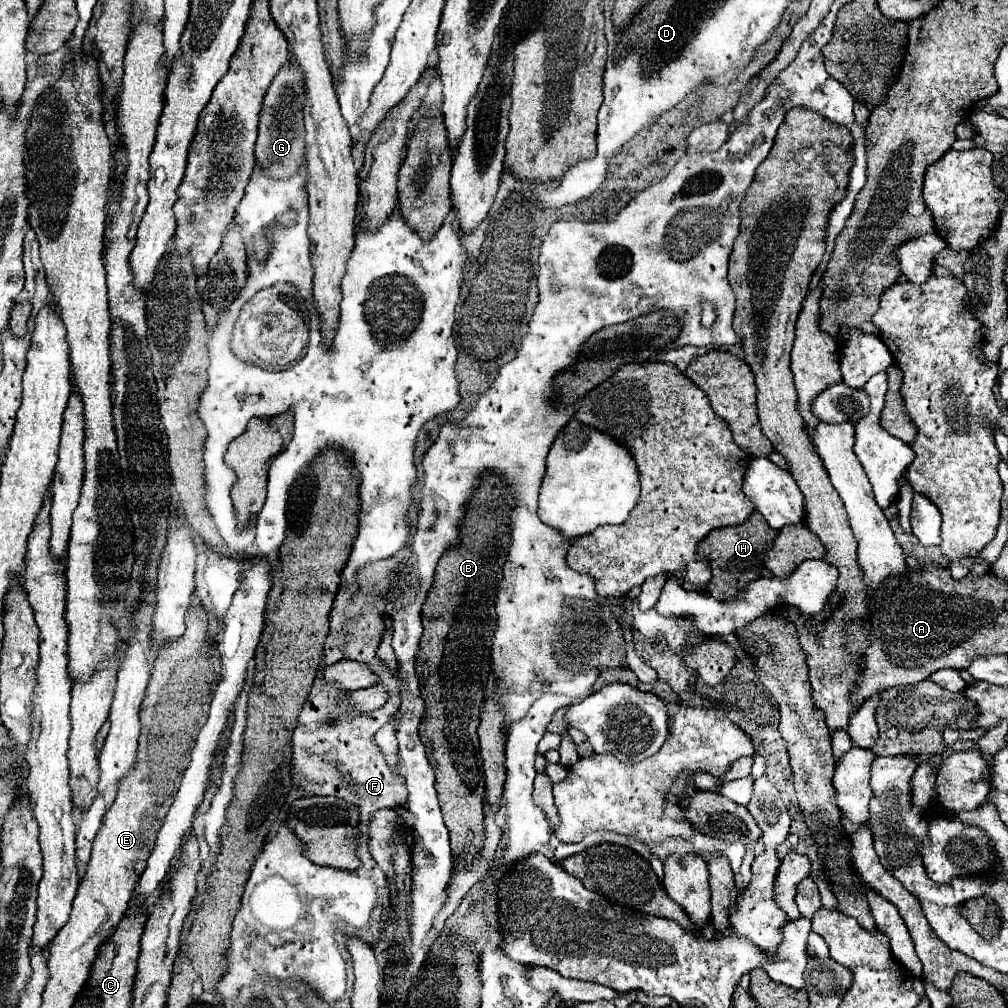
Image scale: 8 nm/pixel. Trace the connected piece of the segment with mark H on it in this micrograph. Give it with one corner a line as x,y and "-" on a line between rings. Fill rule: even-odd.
754,511
740,525
710,531
710,535
698,545
698,551
704,553
712,565
712,581
708,585
708,595
712,595
718,601
732,599
732,597
736,597
738,591
746,589
752,581
760,579
766,569
764,567
766,553
772,549
776,535
778,535
778,531
772,529
758,511

